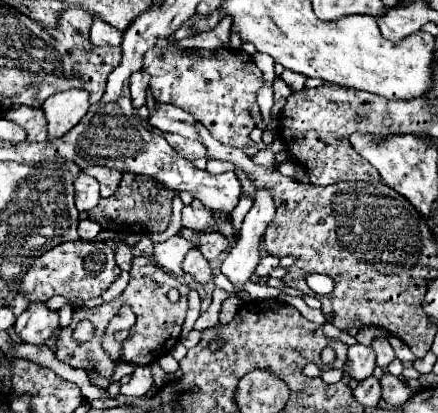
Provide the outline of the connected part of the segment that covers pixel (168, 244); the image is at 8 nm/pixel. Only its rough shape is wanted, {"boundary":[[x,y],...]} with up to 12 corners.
{"boundary":[[175,234],[153,244],[153,260],[183,276],[183,256],[195,244]]}

